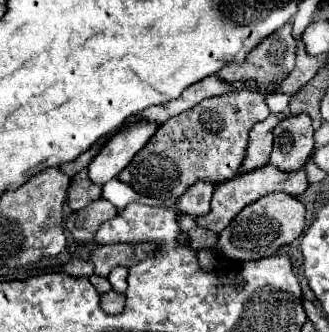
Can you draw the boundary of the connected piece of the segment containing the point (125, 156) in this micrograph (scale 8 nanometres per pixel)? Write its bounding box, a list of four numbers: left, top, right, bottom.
[89,123,157,185]

